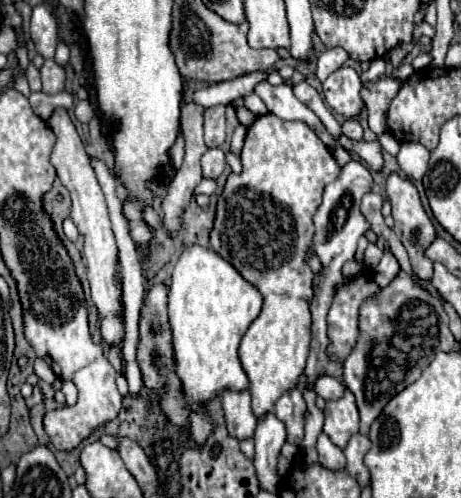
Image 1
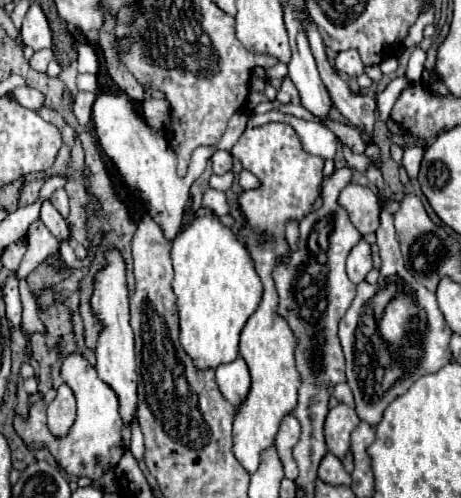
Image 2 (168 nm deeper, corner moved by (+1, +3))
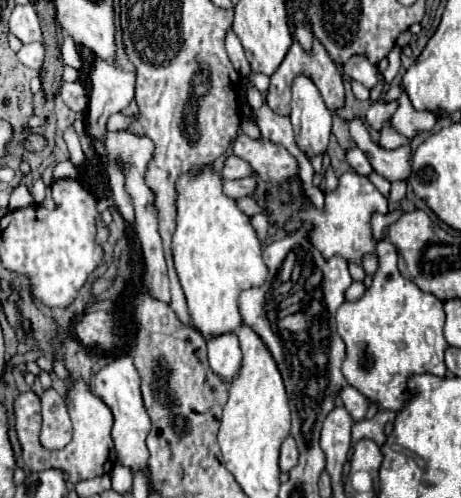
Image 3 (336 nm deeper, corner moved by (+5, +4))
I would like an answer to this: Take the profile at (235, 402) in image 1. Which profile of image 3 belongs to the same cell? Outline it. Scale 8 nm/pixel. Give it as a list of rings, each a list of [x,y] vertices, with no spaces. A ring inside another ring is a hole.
[[[235,333],[213,337],[207,341],[209,365],[215,375],[219,375],[225,383],[231,383],[241,369],[243,353],[239,349],[239,341]]]

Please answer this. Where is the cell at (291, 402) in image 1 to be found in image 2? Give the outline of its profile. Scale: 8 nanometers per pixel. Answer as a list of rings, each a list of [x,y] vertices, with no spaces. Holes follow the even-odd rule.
[[[285,416],[283,422],[281,422],[281,428],[277,432],[277,440],[275,440],[275,448],[277,448],[277,454],[279,454],[279,460],[283,464],[283,470],[285,470],[285,476],[289,480],[295,480],[297,478],[297,464],[293,460],[293,446],[297,444],[299,440],[299,434],[301,434],[301,426],[299,422],[295,420],[295,416]]]

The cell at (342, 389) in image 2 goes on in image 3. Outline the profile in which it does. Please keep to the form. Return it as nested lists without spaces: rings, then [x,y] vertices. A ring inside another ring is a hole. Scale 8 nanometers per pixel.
[[[347,385],[347,387],[341,389],[339,397],[341,397],[345,409],[351,413],[351,417],[353,417],[355,421],[361,421],[361,419],[365,417],[367,409],[369,409],[369,401],[367,401],[357,389],[353,389],[351,385]]]

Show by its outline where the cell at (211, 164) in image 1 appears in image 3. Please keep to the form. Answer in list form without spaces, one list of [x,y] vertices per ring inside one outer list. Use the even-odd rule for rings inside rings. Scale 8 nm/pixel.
[[[229,155],[225,159],[223,171],[221,171],[221,175],[225,179],[241,179],[241,177],[249,177],[251,173],[253,173],[253,169],[249,167],[249,163],[243,161],[243,159],[239,159],[239,157],[235,157],[235,155]]]

